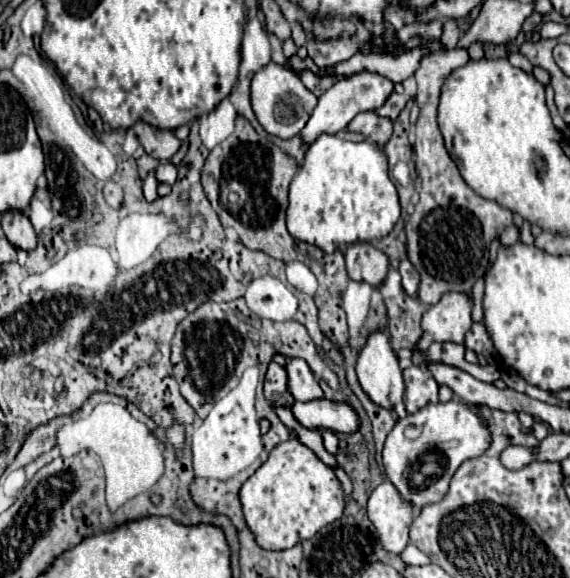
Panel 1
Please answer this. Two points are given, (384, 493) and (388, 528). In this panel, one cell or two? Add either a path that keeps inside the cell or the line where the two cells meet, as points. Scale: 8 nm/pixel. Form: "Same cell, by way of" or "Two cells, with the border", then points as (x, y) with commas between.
Same cell, by way of (380, 511)

